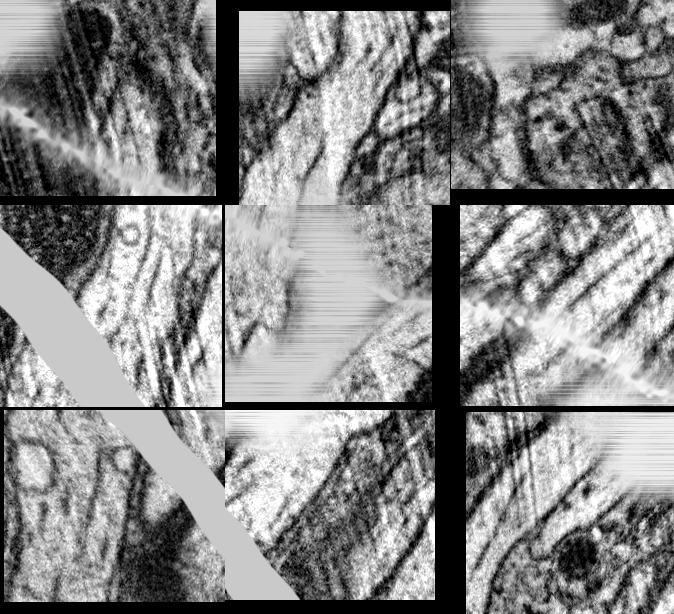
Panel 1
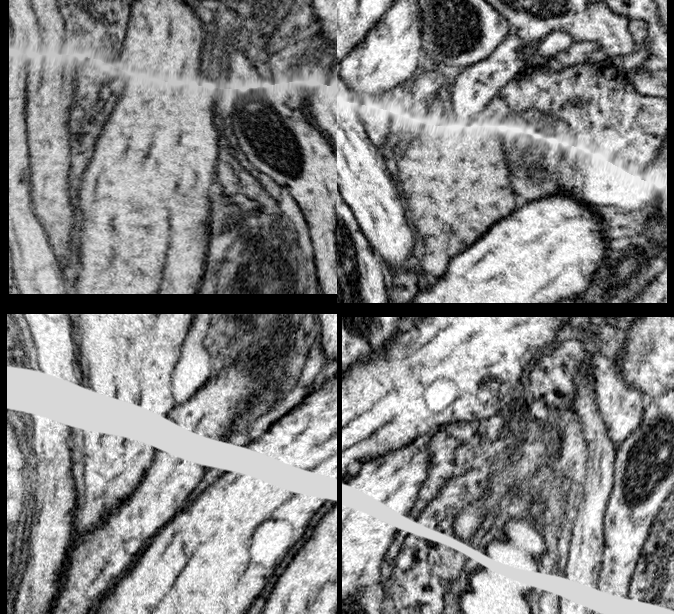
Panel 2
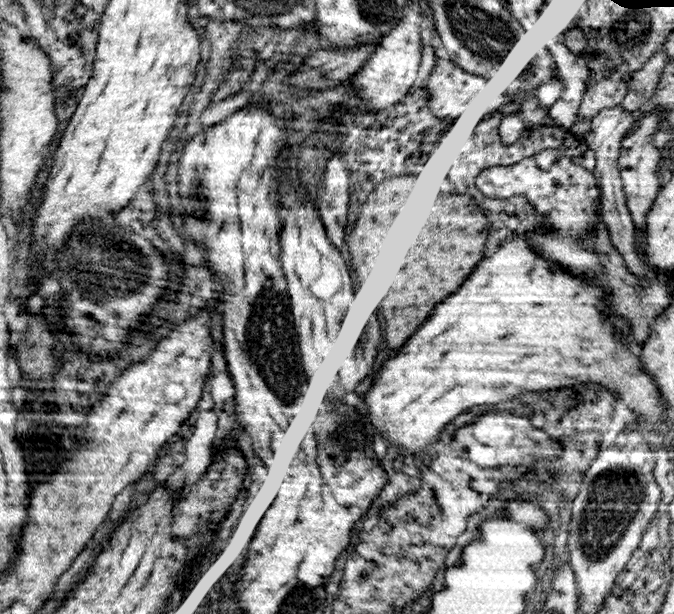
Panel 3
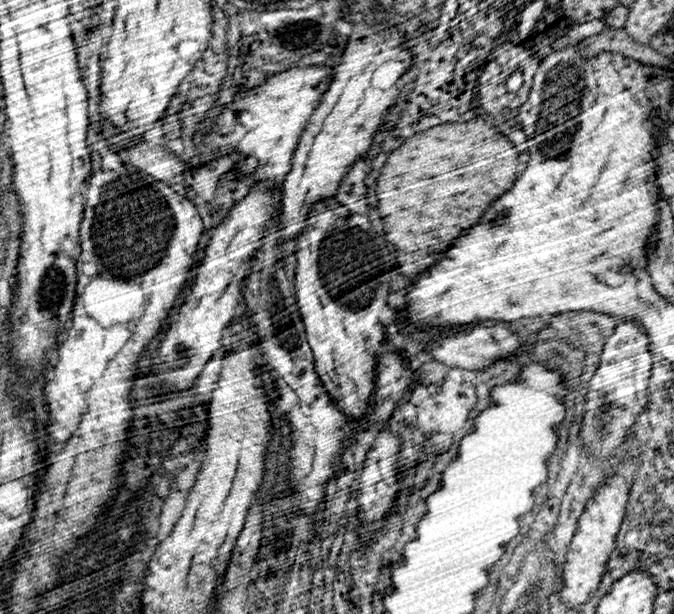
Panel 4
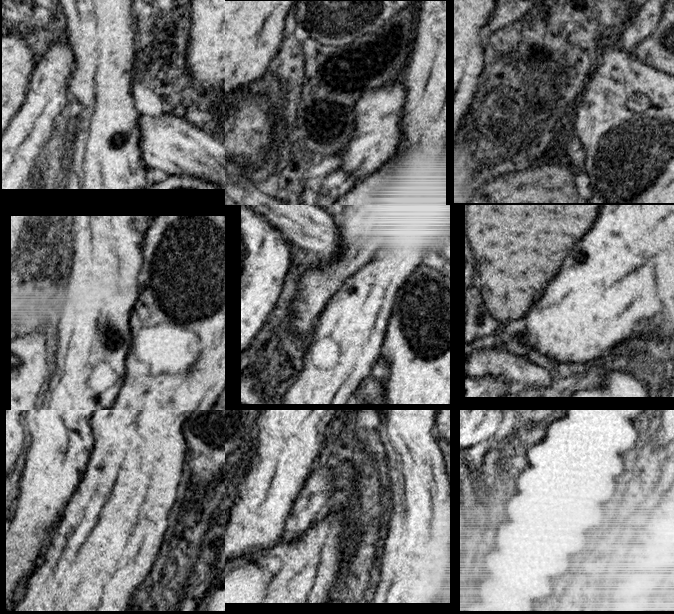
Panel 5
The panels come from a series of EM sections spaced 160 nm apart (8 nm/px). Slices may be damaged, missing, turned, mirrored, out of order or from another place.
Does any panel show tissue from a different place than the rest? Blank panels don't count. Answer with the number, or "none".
none

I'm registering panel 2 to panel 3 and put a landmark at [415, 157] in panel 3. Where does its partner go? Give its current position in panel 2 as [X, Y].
[452, 96]

